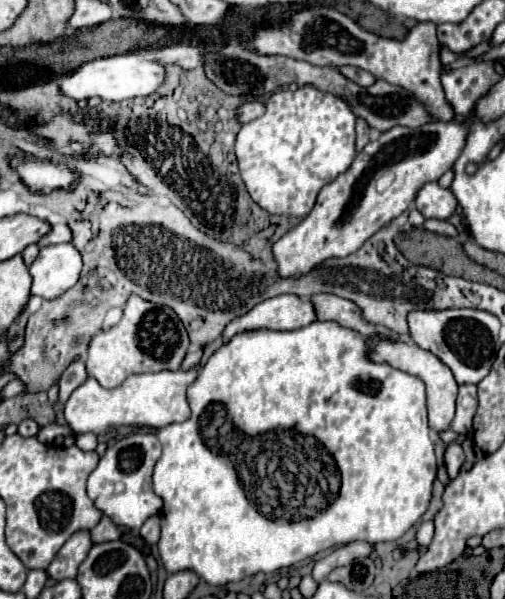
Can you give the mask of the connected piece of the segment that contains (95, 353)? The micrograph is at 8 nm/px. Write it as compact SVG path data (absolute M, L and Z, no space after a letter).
M131 296L123 318L111 330L99 332L89 344L87 374L103 388L115 388L131 374L179 370L189 348L189 336L177 314L167 306L157 306L139 296Z

